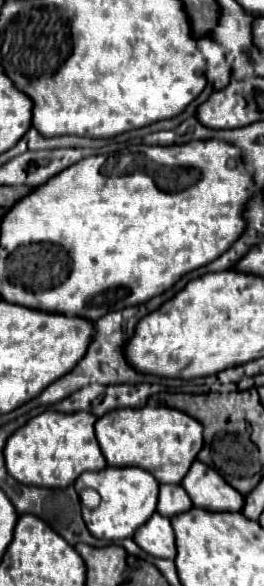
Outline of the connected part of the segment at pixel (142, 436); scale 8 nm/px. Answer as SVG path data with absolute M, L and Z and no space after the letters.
M120 408L98 418L96 438L108 466L140 466L152 472L160 484L180 484L202 448L202 424L174 408Z

